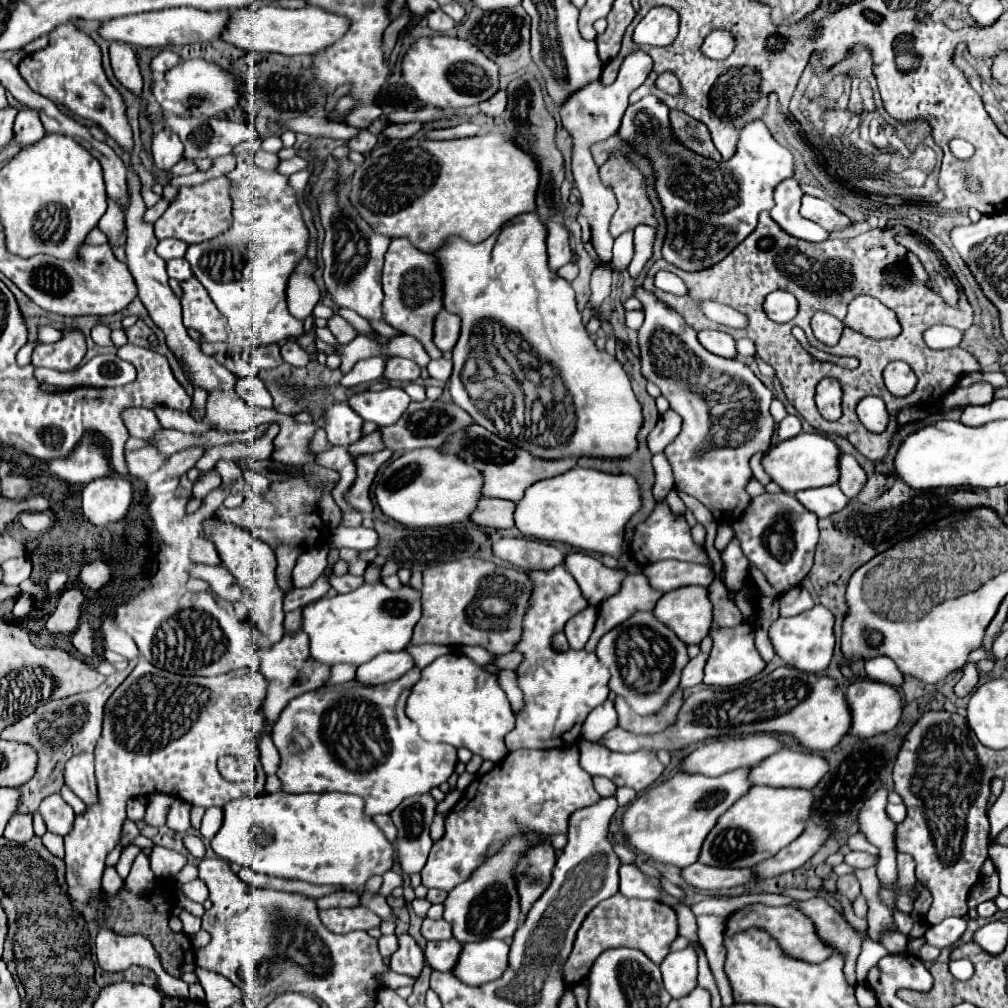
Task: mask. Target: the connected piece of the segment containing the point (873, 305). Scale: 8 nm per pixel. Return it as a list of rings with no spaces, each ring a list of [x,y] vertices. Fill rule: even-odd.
[[[859,294],[849,302],[845,326],[875,340],[897,338],[901,334],[901,324],[897,322],[893,310],[867,294]]]

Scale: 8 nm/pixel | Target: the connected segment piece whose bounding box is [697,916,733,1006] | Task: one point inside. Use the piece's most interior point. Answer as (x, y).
(711, 928)

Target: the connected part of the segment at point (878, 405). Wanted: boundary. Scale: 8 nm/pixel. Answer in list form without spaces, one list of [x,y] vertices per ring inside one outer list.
[[[865,396],[865,398],[861,398],[855,412],[859,416],[859,422],[867,430],[871,430],[871,432],[883,432],[885,430],[889,414],[887,414],[885,404],[883,404],[881,398],[877,398],[877,396]]]

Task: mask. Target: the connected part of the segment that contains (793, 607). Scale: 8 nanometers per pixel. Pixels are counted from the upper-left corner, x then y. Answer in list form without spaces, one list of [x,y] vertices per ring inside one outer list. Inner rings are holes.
[[[801,586],[794,587],[779,596],[779,612],[782,617],[796,616],[815,606],[809,592]]]

